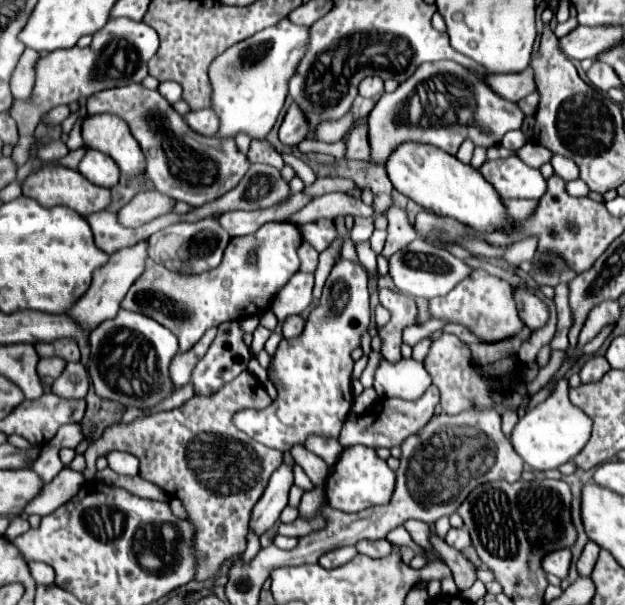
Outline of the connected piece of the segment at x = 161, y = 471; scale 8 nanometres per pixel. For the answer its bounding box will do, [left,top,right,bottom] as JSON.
[84,370,282,580]

